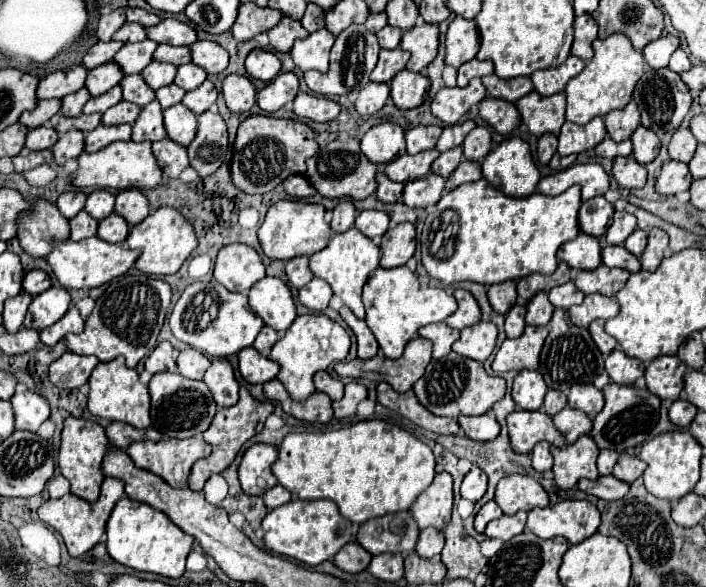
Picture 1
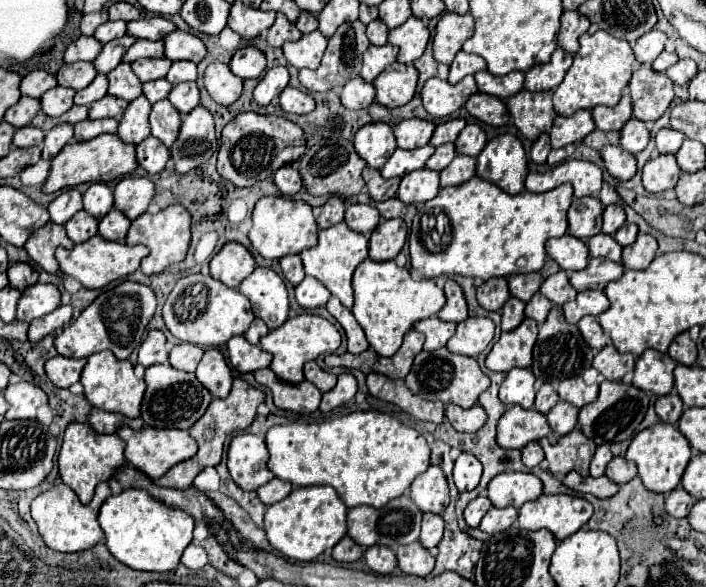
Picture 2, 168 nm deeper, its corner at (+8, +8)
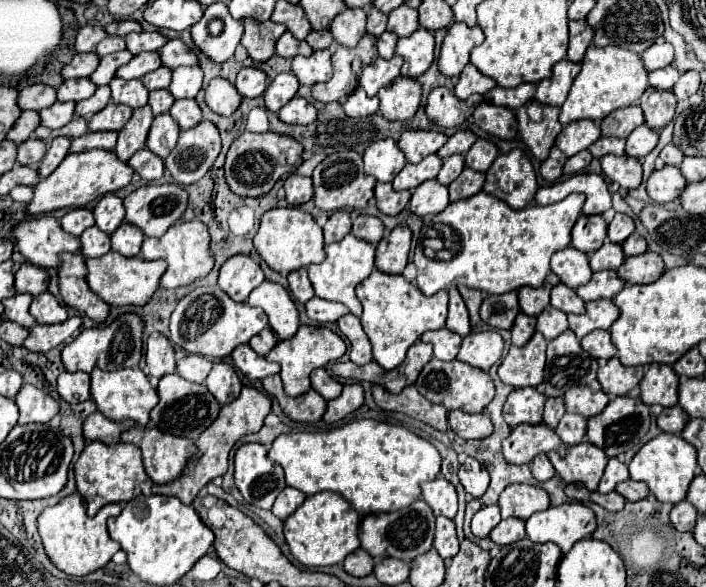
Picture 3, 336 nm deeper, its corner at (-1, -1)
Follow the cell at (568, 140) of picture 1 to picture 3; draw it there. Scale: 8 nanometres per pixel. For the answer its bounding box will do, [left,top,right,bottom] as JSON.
[555,119,601,157]

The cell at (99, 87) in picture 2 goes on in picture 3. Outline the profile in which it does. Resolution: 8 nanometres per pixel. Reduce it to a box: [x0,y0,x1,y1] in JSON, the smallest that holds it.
[75,85,111,117]

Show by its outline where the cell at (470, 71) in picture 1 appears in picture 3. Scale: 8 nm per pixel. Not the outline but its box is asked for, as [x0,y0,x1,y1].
[453,63,495,99]

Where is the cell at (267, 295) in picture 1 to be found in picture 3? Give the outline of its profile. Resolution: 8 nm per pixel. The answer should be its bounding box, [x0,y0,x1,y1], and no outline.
[247,281,299,339]

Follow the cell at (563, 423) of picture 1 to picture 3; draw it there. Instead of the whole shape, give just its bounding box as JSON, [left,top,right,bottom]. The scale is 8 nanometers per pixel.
[555,413,587,445]

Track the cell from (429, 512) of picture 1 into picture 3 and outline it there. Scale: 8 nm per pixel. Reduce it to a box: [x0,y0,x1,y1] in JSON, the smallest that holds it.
[423,477,457,519]

